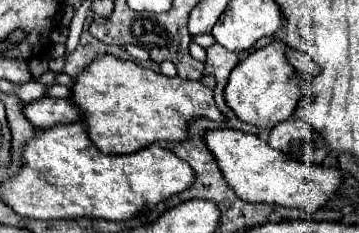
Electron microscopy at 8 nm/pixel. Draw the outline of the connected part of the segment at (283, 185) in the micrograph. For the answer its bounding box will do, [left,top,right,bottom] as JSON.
[206,130,342,212]

